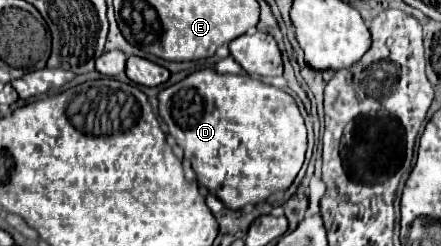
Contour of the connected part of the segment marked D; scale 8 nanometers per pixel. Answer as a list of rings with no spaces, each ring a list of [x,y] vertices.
[[[199,69],[159,93],[159,115],[167,123],[177,145],[183,149],[185,159],[191,161],[197,181],[229,209],[257,205],[277,191],[287,191],[305,159],[307,129],[295,99],[259,79],[245,75],[219,75],[213,69]]]

